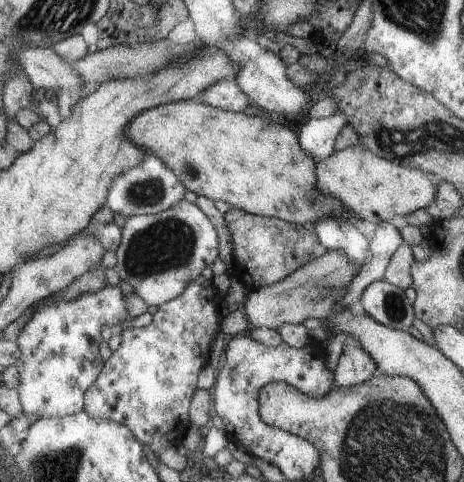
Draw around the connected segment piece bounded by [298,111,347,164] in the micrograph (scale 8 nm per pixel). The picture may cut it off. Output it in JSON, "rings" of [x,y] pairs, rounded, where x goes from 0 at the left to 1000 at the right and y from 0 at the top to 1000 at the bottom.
{"rings":[[[728,230],[707,245],[670,245],[651,261],[647,278],[642,278],[651,311],[672,326],[681,340],[698,334],[722,313],[720,301],[728,276],[746,255],[748,245]]]}

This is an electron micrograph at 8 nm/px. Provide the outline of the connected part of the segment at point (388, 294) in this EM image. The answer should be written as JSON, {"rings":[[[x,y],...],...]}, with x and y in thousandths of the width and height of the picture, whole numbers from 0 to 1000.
{"rings":[[[828,579],[800,585],[776,622],[793,654],[841,680],[875,687],[892,668],[894,643],[875,608]]]}

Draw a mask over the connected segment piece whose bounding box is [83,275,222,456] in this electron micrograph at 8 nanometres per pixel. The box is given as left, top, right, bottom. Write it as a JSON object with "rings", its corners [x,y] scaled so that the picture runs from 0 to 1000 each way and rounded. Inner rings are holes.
{"rings":[[[431,571],[401,595],[401,602],[394,602],[390,612],[341,635],[341,645],[332,651],[323,674],[265,685],[259,718],[222,755],[203,797],[185,809],[179,851],[196,865],[267,882],[308,923],[319,925],[341,946],[362,925],[392,921],[392,909],[412,884],[407,846],[425,807],[427,776],[450,755],[453,710],[474,680],[470,651],[476,624],[478,618],[457,583],[446,583]]]}

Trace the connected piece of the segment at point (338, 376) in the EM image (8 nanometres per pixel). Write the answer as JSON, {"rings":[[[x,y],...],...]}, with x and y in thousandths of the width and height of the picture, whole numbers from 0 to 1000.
{"rings":[[[739,718],[726,763],[718,772],[720,799],[756,803],[789,793],[813,766],[808,747],[774,718]]]}

